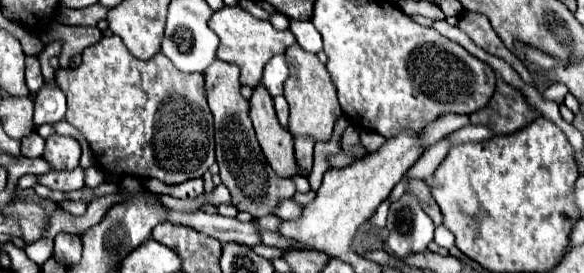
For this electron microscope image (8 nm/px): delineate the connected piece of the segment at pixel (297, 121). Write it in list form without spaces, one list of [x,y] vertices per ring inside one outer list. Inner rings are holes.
[[[293,44],[285,52],[289,64],[289,78],[285,82],[285,100],[291,108],[289,132],[293,136],[311,136],[315,142],[327,142],[331,138],[333,126],[341,116],[341,106],[337,102],[335,84],[325,68],[325,64],[311,52]]]

